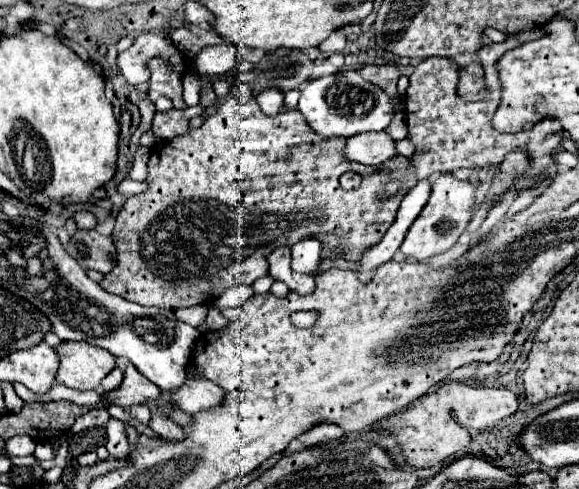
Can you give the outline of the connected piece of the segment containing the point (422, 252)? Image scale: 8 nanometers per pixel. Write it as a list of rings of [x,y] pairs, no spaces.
[[[441,174],[433,182],[431,198],[421,210],[421,214],[417,216],[417,220],[413,222],[413,226],[409,228],[399,250],[409,260],[415,260],[415,262],[425,262],[433,254],[447,252],[451,246],[455,246],[461,232],[467,228],[467,222],[471,220],[473,204],[475,204],[475,186],[471,182],[457,180],[453,174]]]

